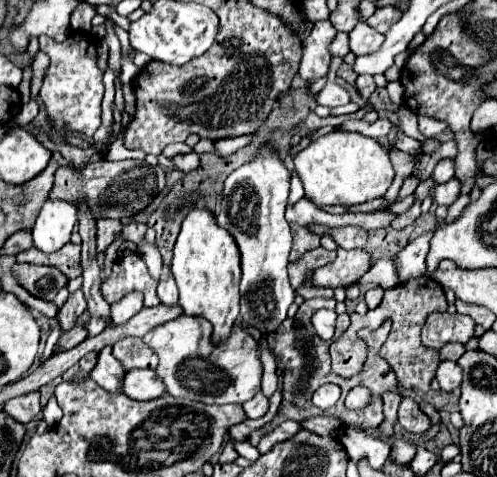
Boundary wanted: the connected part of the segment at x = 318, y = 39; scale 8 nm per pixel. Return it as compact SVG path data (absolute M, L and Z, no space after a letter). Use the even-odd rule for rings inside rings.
M324 20L316 22L310 36L302 42L302 62L300 62L300 76L306 84L314 84L316 80L328 74L328 66L332 60L330 44L336 36L334 26Z

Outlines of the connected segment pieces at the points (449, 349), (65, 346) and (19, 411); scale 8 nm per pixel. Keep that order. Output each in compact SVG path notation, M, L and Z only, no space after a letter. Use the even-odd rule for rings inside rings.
M450 342L450 344L444 344L440 348L440 360L458 360L462 354L464 354L464 346L462 344L456 344L456 342Z
M72 328L72 330L60 334L56 346L58 346L60 352L64 352L64 350L70 350L70 348L78 346L84 338L86 338L86 330L84 328Z
M34 390L24 396L8 400L4 404L4 412L22 424L30 422L40 412L40 390Z

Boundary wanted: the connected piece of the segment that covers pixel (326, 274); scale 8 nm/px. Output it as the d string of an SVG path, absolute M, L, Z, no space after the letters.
M338 246L338 258L332 264L316 270L312 274L312 284L336 290L356 282L368 268L370 264L366 250L344 250Z

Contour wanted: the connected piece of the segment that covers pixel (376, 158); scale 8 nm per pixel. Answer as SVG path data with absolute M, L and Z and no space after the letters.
M340 130L318 136L308 148L300 150L294 156L294 172L304 184L306 198L316 206L356 206L380 198L386 194L394 178L394 168L386 148L382 148L374 138Z

